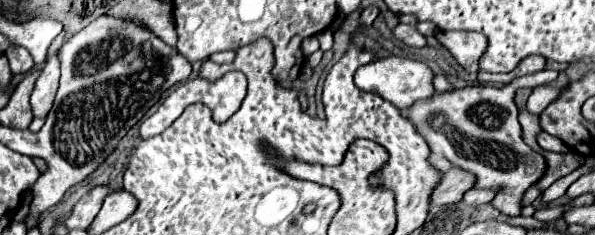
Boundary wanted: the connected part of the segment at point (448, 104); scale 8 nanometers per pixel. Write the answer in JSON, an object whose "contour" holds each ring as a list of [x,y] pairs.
{"contour":[[[543,71],[519,77],[508,86],[466,86],[450,92],[434,94],[428,102],[416,102],[412,110],[402,110],[402,114],[416,126],[418,134],[428,142],[430,152],[442,154],[452,162],[452,166],[474,174],[474,188],[486,188],[494,192],[492,206],[506,216],[520,214],[520,200],[528,186],[532,186],[546,168],[540,154],[530,150],[520,138],[518,110],[516,110],[516,90],[535,88],[553,82],[558,71]]]}

